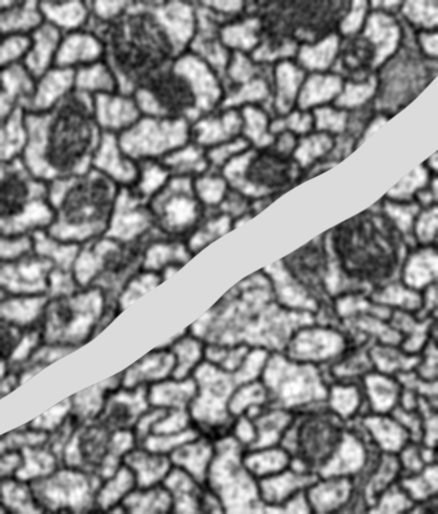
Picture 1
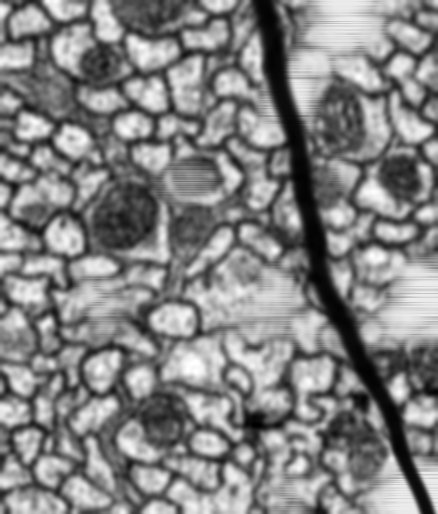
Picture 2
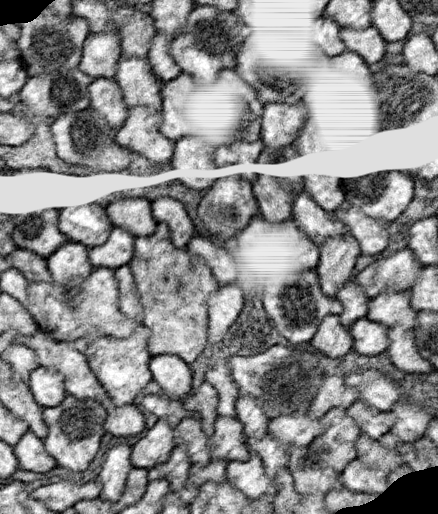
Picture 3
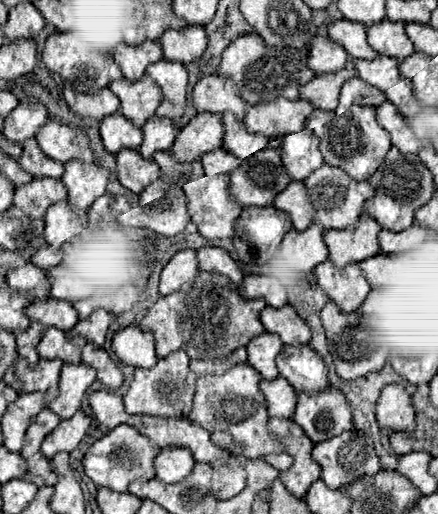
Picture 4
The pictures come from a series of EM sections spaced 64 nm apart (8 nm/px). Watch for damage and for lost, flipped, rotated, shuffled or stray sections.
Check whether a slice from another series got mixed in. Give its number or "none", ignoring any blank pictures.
none

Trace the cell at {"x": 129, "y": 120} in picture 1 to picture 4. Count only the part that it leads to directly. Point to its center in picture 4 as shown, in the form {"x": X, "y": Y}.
{"x": 322, "y": 93}

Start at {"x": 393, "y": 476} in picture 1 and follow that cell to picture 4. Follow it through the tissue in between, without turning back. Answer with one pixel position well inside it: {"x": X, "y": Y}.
{"x": 69, "y": 500}

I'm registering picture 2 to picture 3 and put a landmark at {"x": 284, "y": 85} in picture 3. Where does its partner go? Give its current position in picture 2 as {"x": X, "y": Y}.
{"x": 327, "y": 126}

